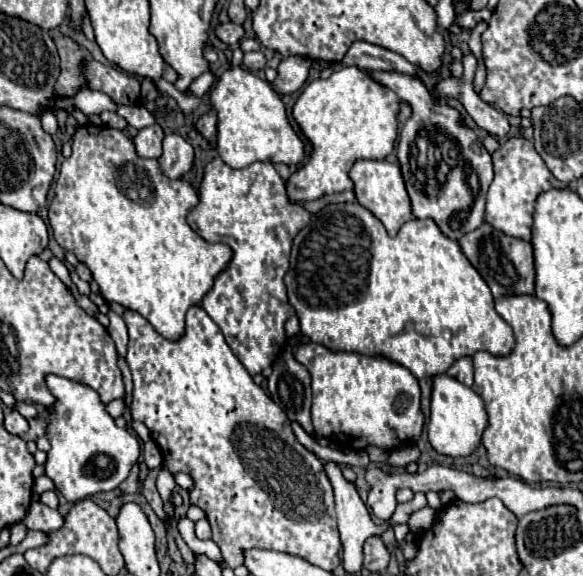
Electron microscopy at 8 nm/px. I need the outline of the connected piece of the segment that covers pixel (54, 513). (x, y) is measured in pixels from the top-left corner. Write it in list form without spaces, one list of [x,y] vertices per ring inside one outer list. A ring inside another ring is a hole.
[[[41,501],[31,503],[27,517],[23,519],[27,529],[39,529],[39,531],[57,531],[63,527],[63,515],[57,509],[51,509],[43,505]]]

